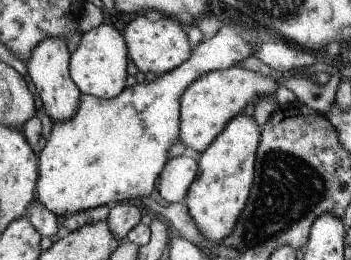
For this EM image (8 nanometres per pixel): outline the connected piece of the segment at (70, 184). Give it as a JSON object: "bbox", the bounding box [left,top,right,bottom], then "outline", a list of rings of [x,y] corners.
{"bbox":[36,24,253,218],"outline":[[[222,24],[218,34],[208,42],[197,46],[192,58],[172,73],[162,75],[151,84],[136,84],[124,90],[116,99],[100,99],[91,95],[82,96],[79,113],[71,120],[53,123],[50,138],[40,152],[40,179],[36,201],[57,218],[99,208],[114,202],[136,201],[150,197],[156,187],[156,180],[165,168],[166,154],[172,142],[178,138],[178,108],[187,87],[200,76],[210,71],[225,70],[251,56],[253,44],[246,44],[238,33],[239,29],[253,29],[247,24],[237,26]]]}

